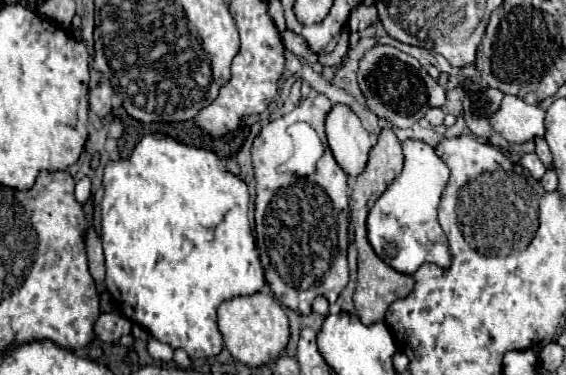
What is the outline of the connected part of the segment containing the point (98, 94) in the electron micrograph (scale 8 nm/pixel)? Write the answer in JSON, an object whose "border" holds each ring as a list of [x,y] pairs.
{"border":[[[101,82],[99,86],[95,86],[89,92],[89,108],[99,116],[105,118],[111,112],[111,96],[113,96],[113,88],[109,82]]]}

